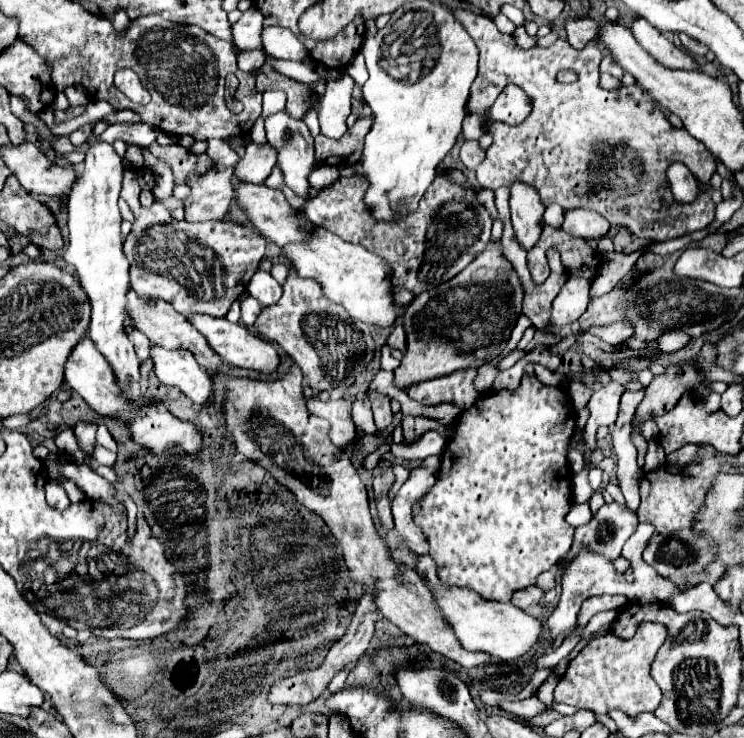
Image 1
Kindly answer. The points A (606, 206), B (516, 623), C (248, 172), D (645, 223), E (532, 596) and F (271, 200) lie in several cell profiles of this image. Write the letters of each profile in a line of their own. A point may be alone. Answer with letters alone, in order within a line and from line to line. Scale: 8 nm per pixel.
A D
B
C
E
F

